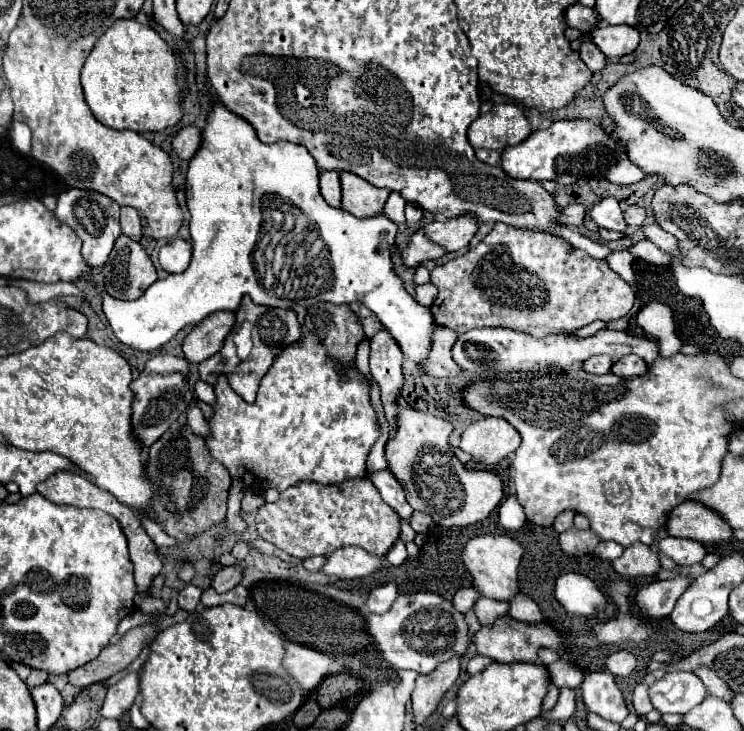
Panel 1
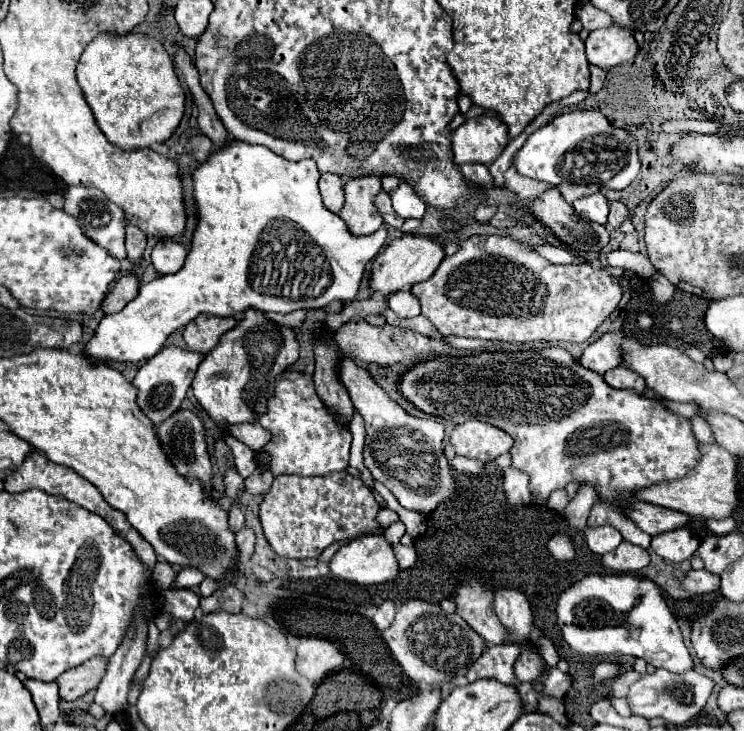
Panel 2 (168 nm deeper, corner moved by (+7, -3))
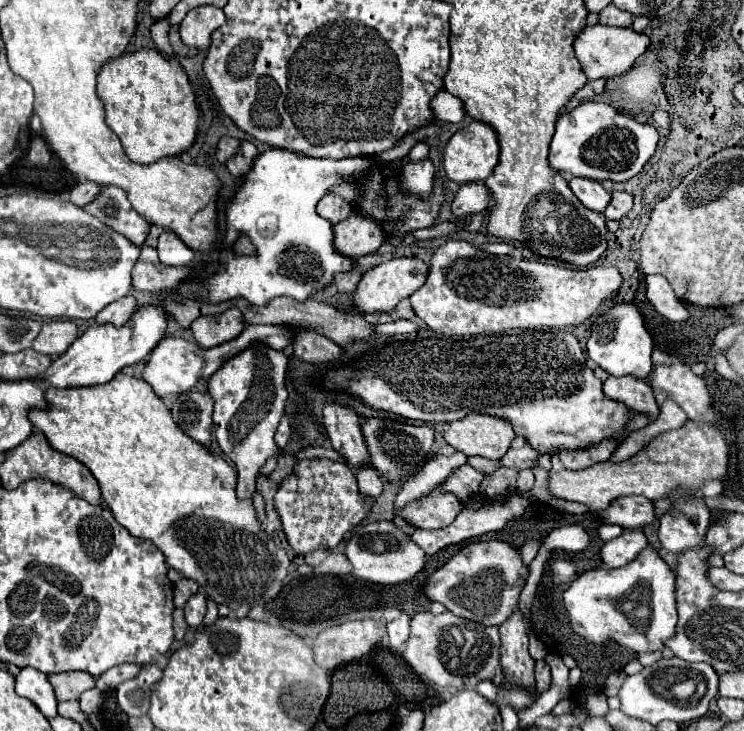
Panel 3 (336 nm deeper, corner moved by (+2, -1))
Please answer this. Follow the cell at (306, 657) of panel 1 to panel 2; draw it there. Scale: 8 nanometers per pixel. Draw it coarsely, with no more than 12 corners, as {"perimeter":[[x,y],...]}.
{"perimeter":[[301,639],[297,671],[311,681],[343,663],[339,649],[325,639]]}

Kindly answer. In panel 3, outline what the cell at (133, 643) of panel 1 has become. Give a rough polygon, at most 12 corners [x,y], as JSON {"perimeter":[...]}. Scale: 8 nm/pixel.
{"perimeter":[[82,671],[50,673],[58,701],[78,699],[94,687]]}

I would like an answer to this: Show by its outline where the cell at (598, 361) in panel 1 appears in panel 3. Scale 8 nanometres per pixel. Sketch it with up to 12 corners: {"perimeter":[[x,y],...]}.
{"perimeter":[[634,303],[592,323],[590,359],[646,381],[652,337]]}

